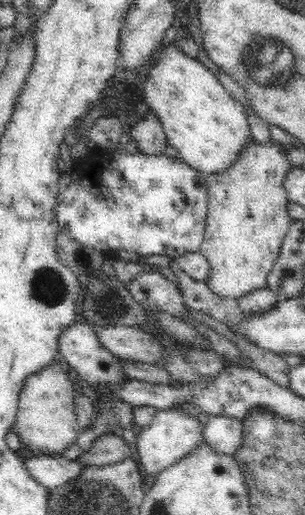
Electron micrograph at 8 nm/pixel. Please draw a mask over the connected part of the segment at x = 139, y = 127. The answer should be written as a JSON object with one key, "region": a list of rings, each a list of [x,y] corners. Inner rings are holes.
{"region":[[[147,110],[147,114],[128,130],[131,139],[137,141],[139,152],[144,154],[163,154],[167,146],[167,136],[164,134],[163,124],[153,110]]]}

